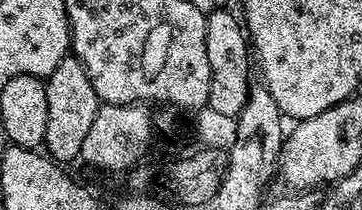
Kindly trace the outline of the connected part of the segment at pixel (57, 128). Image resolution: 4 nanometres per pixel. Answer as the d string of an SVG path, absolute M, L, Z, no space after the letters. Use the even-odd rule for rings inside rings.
M69 54L54 71L46 77L46 138L43 151L61 166L68 166L71 160L80 160L82 142L94 122L94 114L98 114L101 101L94 94L94 86L90 86L90 78L82 66L82 62Z

